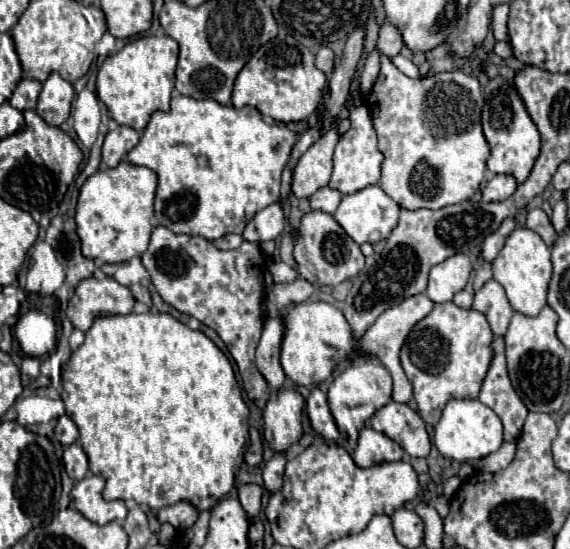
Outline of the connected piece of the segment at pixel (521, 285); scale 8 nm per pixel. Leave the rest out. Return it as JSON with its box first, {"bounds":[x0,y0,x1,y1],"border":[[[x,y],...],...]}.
{"bounds":[493,227,551,317],"border":[[[517,227],[505,241],[505,247],[493,261],[493,279],[503,285],[511,307],[527,317],[535,317],[547,305],[547,287],[551,279],[551,253],[543,239],[527,229]]]}

